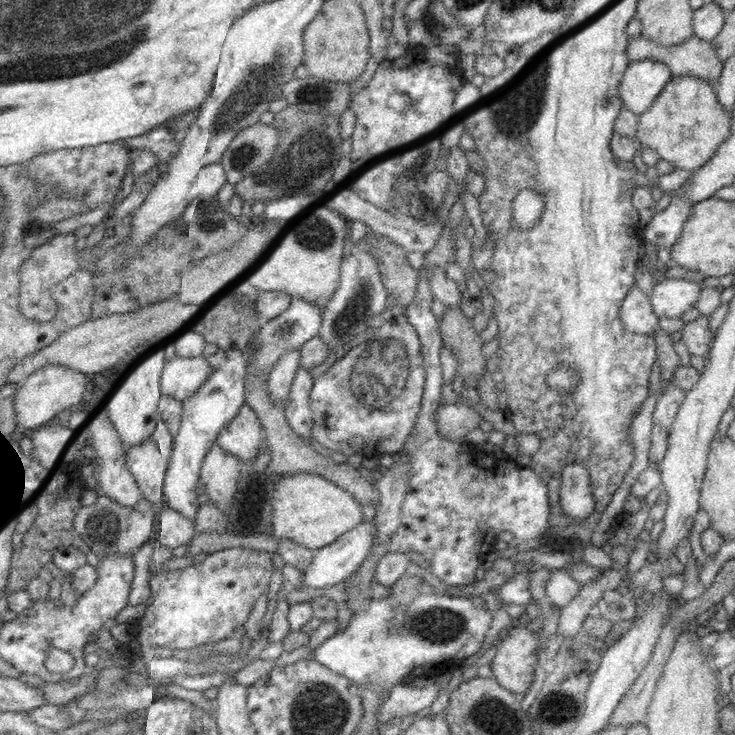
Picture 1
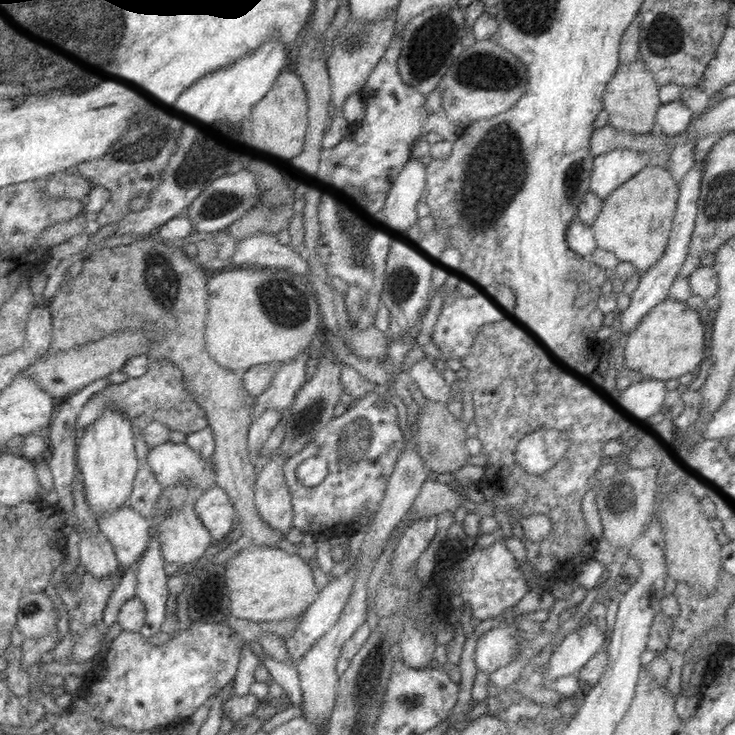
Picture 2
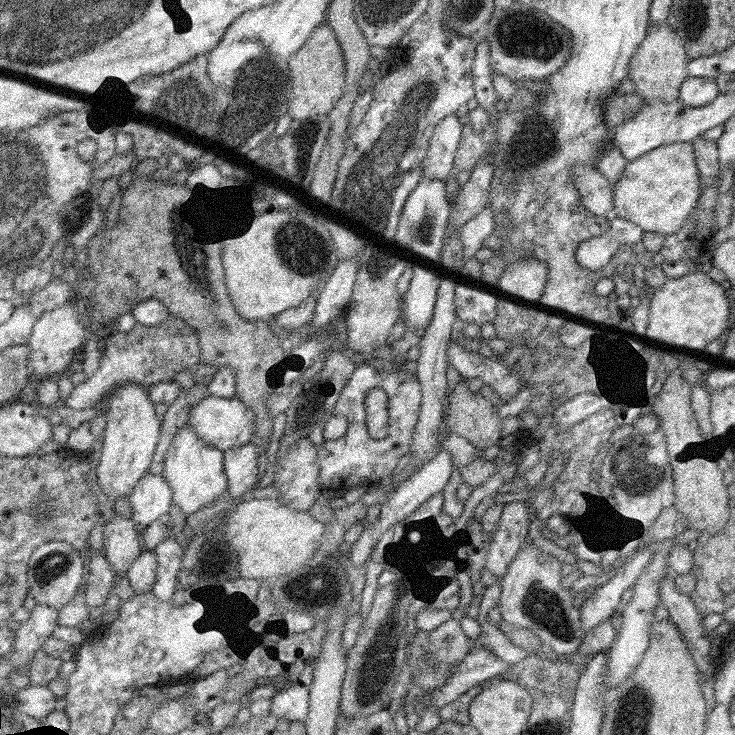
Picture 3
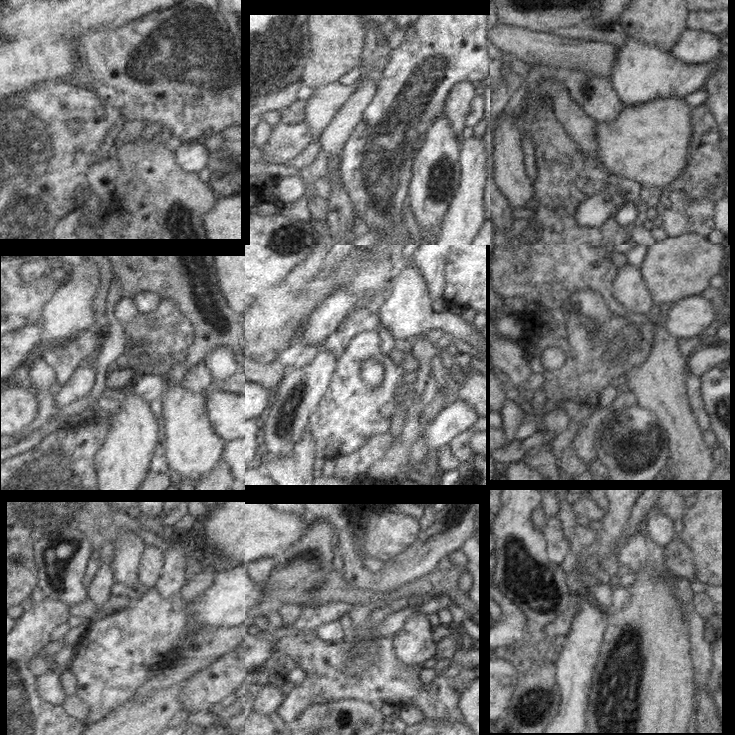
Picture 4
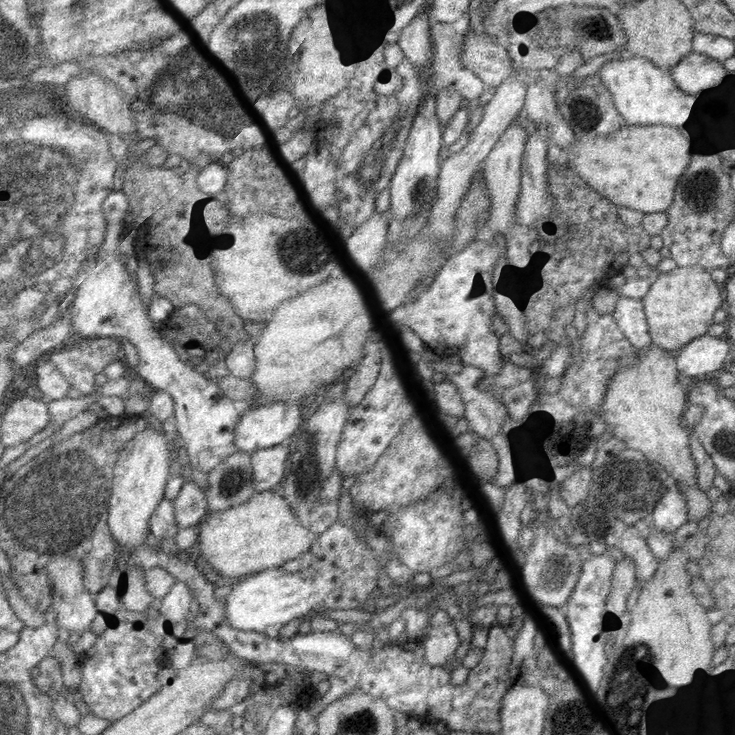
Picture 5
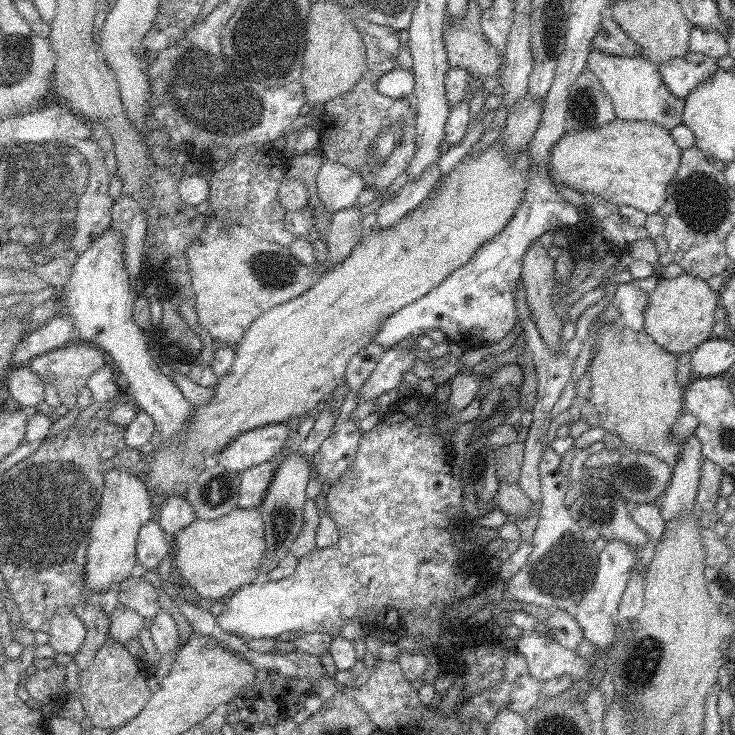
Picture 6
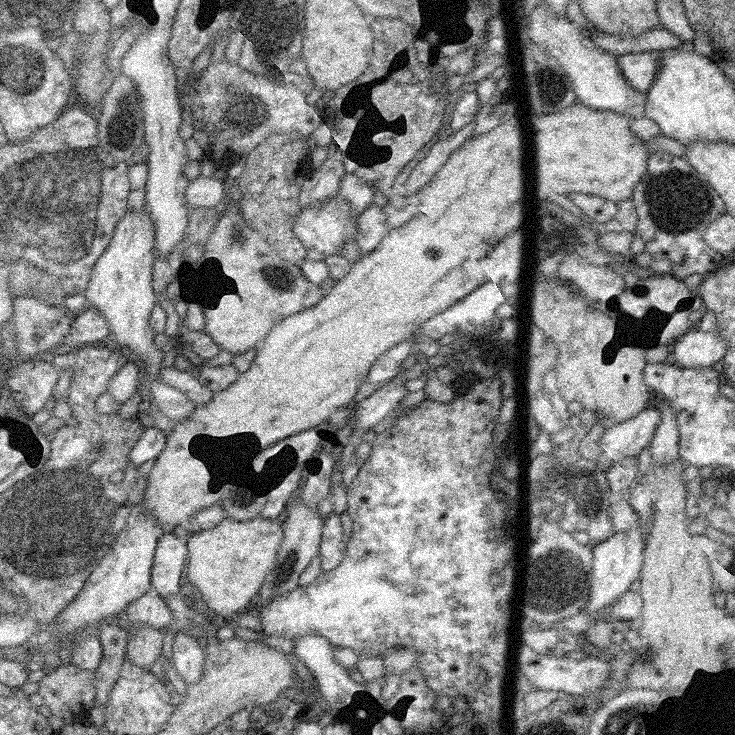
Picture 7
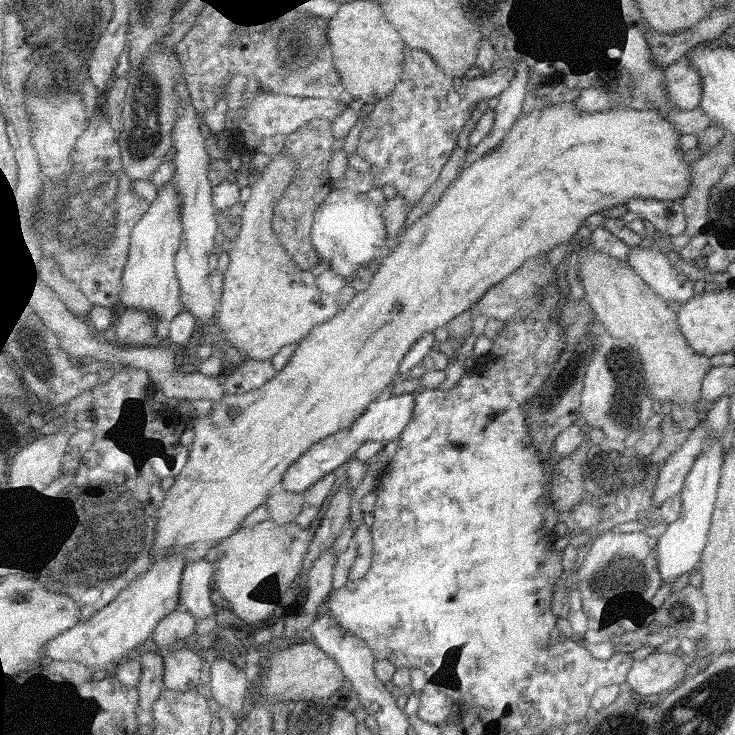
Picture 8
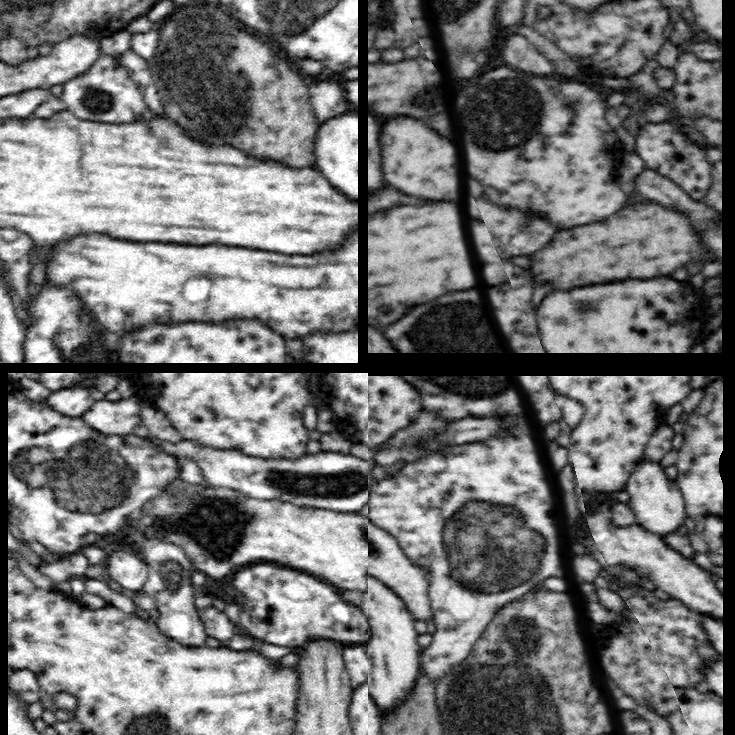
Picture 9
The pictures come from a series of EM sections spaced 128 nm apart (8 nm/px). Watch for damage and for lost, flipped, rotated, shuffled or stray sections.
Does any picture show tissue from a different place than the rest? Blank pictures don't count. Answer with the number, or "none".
9

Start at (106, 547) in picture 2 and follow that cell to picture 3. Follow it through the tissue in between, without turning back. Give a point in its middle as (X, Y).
(123, 538)

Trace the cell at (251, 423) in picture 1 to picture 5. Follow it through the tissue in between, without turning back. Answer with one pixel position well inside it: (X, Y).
(270, 465)

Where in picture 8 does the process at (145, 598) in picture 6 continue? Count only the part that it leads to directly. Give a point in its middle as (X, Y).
(176, 629)

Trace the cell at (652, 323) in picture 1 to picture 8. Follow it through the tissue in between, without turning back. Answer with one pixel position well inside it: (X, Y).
(654, 268)

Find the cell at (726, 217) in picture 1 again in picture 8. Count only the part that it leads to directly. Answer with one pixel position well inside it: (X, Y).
(716, 324)

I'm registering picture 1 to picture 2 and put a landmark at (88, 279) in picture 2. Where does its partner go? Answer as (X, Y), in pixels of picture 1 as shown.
(126, 251)

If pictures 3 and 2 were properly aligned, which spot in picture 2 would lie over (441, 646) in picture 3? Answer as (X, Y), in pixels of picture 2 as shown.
(426, 688)

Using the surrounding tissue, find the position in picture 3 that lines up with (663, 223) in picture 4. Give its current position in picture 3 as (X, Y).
(664, 267)

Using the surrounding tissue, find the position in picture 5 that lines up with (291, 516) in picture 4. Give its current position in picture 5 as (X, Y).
(321, 520)

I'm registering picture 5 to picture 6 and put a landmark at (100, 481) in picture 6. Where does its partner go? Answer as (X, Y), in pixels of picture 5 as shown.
(117, 467)

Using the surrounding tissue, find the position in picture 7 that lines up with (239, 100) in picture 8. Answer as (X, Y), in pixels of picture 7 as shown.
(222, 94)

